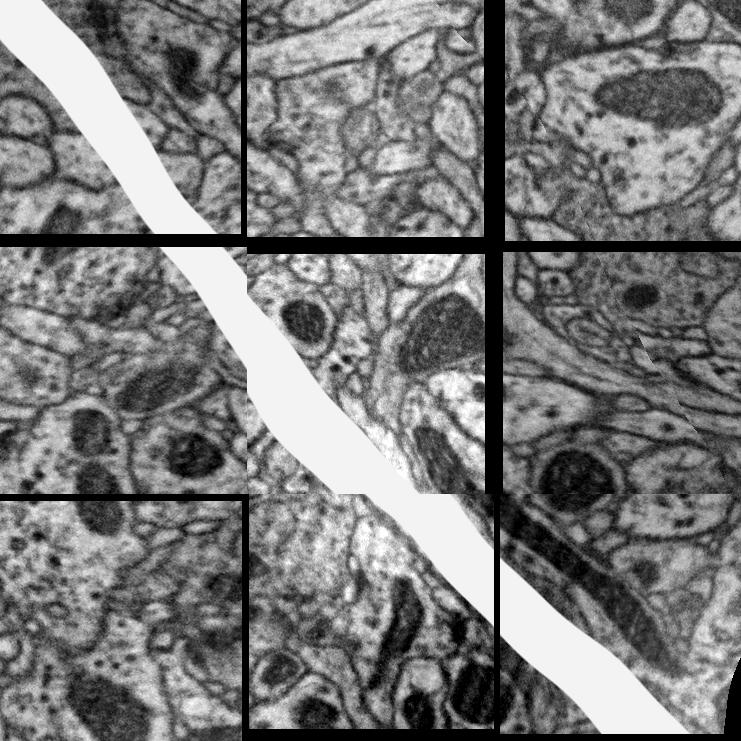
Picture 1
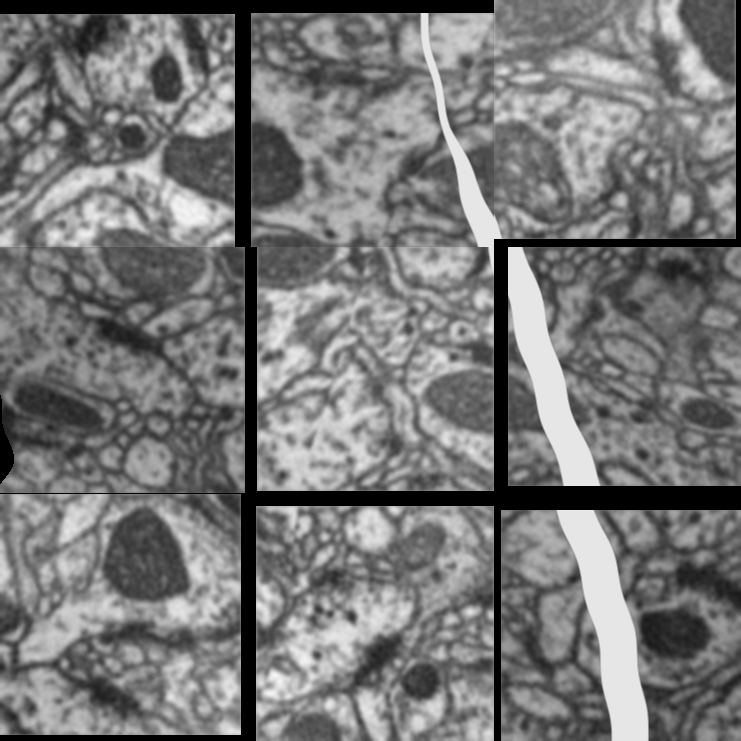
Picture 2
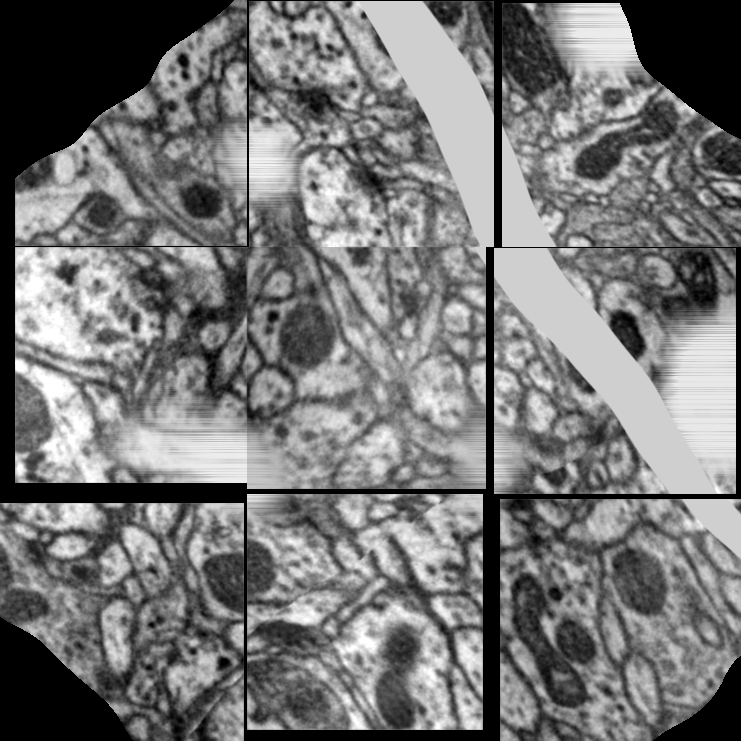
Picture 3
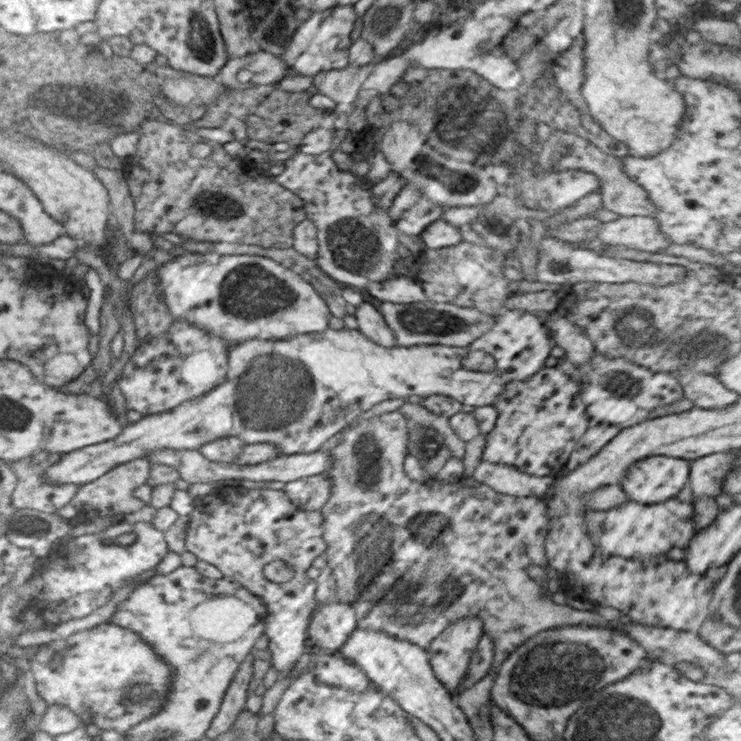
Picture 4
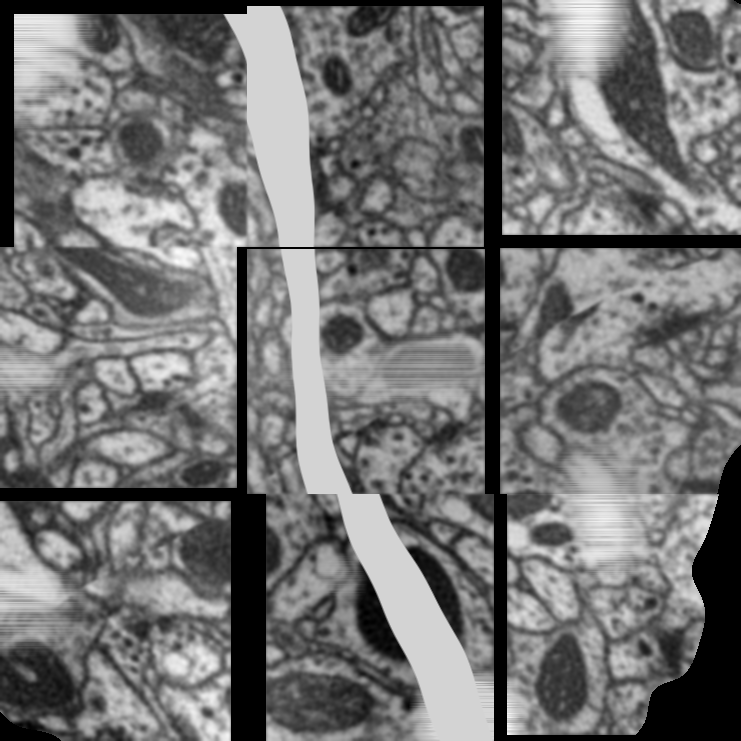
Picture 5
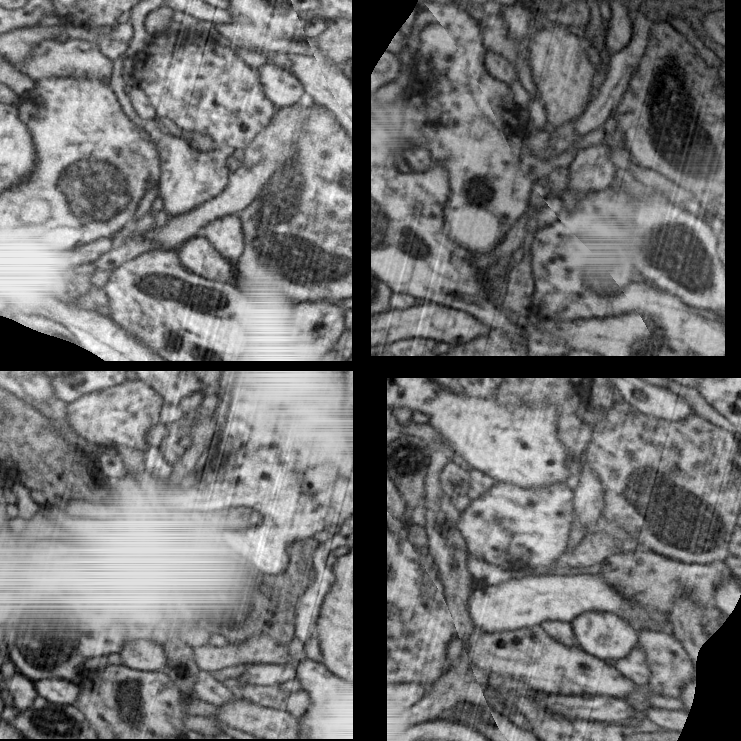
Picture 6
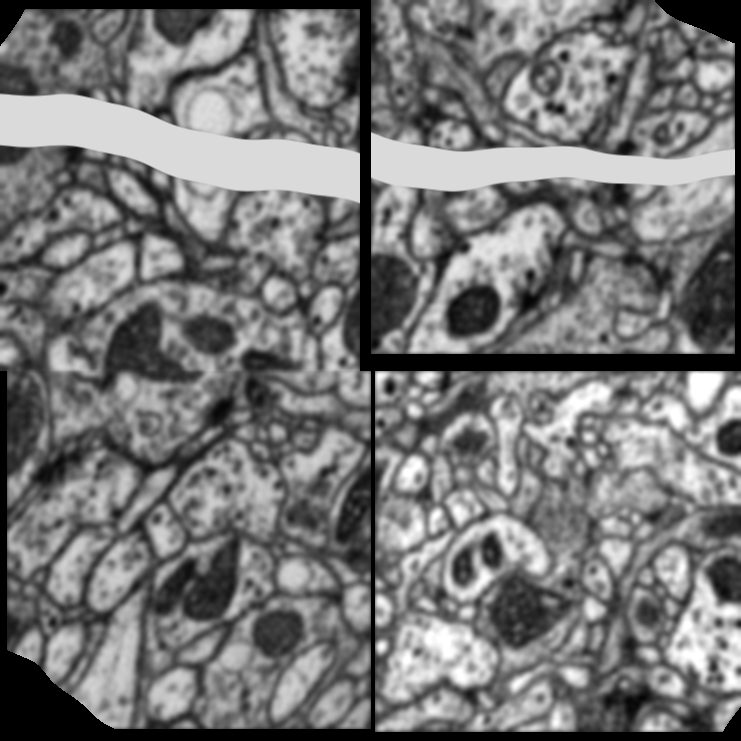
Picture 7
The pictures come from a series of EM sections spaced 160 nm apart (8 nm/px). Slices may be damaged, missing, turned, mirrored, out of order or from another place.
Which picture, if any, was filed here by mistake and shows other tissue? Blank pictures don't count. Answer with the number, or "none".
2

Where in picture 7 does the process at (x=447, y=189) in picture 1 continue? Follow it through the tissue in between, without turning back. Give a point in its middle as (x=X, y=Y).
(x=339, y=261)

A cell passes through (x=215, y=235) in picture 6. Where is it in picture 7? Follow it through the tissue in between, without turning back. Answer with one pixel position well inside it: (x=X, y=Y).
(x=159, y=254)

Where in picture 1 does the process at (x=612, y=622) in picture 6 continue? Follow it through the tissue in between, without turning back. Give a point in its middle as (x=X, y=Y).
(x=88, y=160)

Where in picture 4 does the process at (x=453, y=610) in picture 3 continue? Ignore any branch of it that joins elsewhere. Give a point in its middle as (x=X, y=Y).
(x=598, y=437)

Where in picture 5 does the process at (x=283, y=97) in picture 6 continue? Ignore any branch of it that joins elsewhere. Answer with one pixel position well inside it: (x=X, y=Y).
(x=93, y=407)

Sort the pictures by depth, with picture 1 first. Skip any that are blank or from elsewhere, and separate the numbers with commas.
1, 5, 3, 7, 4, 6

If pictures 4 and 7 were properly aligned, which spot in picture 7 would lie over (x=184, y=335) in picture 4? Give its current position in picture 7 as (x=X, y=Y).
(x=472, y=247)

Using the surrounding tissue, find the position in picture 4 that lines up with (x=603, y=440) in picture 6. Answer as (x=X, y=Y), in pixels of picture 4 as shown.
(x=585, y=323)

